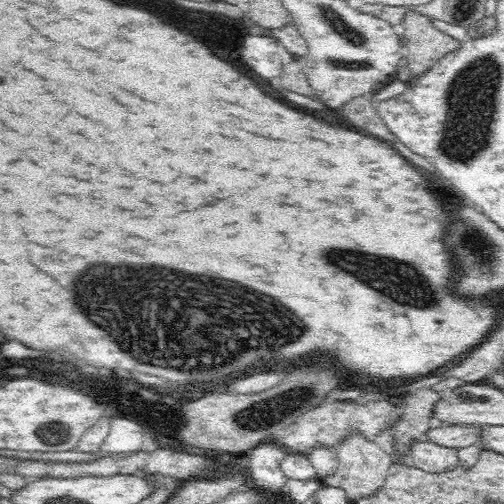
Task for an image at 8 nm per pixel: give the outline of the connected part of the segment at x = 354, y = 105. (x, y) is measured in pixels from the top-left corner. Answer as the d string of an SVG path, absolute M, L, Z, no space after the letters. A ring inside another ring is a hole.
M360 98L360 100L354 100L350 104L346 104L344 108L344 117L352 122L355 126L363 128L380 139L395 143L398 138L392 133L389 133L384 121L378 115L375 109L375 104L370 98ZM381 124L381 126L376 126Z

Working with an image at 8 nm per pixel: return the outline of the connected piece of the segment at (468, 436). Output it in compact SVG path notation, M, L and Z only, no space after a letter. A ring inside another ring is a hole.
M432 424L425 437L430 441L447 447L470 447L481 446L485 424L463 424L463 425L442 425Z

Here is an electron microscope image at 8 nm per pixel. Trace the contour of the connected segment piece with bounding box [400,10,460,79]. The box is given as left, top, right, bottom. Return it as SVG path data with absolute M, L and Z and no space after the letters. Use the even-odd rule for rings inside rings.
M408 10L401 22L400 31L407 40L408 69L419 79L432 71L447 55L460 48L460 42L436 29L430 18Z

